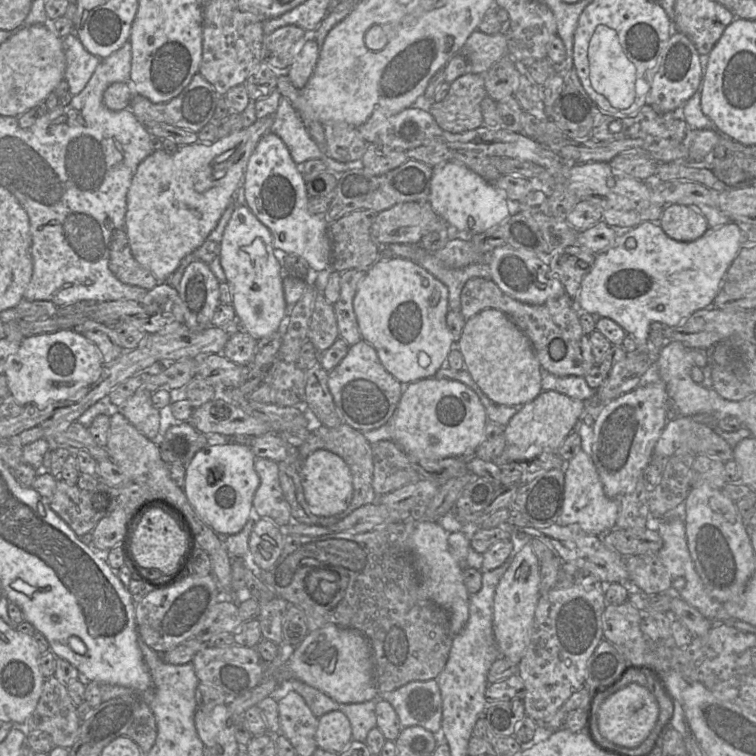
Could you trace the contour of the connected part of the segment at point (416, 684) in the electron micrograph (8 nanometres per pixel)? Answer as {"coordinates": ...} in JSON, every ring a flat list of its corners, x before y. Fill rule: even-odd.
{"coordinates":[[436,680,412,681,380,698,394,708,402,728,420,726,433,734,441,728,442,699]]}

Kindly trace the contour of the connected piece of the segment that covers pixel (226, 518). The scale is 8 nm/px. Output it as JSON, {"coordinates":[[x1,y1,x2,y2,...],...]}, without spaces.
{"coordinates":[[230,442,207,445,196,452,186,466,183,491,187,500,201,520,219,536,235,535,249,521,254,495,260,485,255,460,249,445]]}

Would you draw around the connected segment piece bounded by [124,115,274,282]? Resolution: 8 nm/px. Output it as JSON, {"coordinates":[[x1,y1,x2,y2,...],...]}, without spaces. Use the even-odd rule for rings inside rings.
{"coordinates":[[274,115,257,118,250,126,217,139,212,144,179,146,176,152,154,150,137,167,127,193,124,230,134,259,148,269,158,282,167,282,182,259,201,246,231,203,248,160,259,140,270,131]]}

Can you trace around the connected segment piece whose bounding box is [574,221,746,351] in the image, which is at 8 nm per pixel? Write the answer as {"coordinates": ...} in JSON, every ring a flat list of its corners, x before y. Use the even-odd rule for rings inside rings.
{"coordinates":[[643,222,628,233,617,237,612,247,595,255,593,268,583,278,574,301,578,310,615,321,625,333,634,336,637,351,646,351,652,323,677,326,694,312,713,305,724,277,744,242,745,228,736,222,709,228,703,236,692,242,673,240,666,235,658,222],[629,238,634,238,637,243,634,249,625,247]]}

